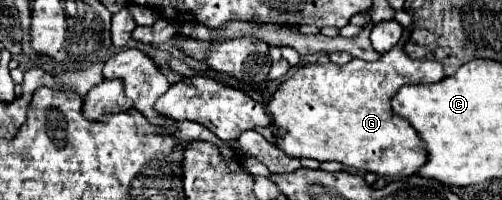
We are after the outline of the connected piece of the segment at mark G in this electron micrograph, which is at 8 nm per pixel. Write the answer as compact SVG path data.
M395 46L376 62L366 62L354 58L346 66L338 64L306 64L296 70L280 88L266 100L266 110L274 118L274 126L286 130L284 134L276 136L278 148L282 148L288 156L294 158L314 158L320 162L336 160L348 168L374 172L384 178L404 178L418 172L418 168L426 162L426 150L422 146L420 136L416 130L402 118L392 114L390 98L402 85L432 84L444 78L442 64L434 60L414 60L406 54L403 47Z

